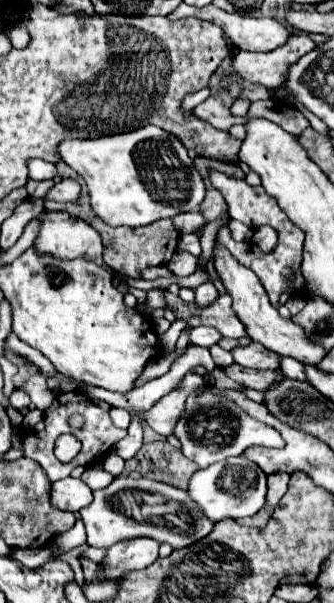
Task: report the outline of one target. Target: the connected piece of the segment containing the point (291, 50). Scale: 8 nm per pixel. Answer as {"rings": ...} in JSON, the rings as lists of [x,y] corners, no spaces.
{"rings":[[[293,35],[285,47],[277,47],[269,53],[237,51],[233,57],[233,71],[245,81],[259,83],[267,89],[277,89],[285,85],[289,67],[313,49],[317,49],[317,43],[311,41],[309,35]]]}

